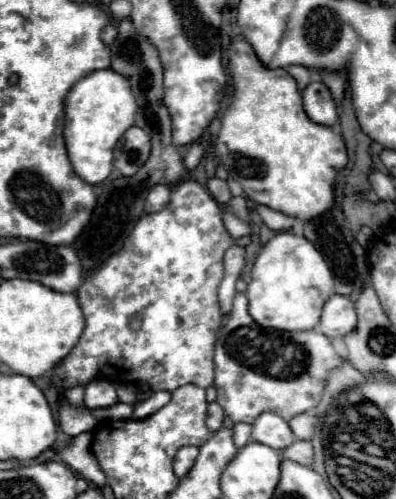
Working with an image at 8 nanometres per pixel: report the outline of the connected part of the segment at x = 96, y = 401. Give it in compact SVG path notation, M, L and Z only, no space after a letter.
M95 378L93 382L89 382L89 386L85 390L85 406L87 408L111 408L117 402L119 400L111 386L111 380Z

